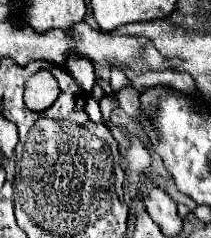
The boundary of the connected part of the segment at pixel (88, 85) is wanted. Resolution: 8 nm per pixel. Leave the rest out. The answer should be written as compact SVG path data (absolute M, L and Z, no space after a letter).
M68 57L68 61L64 63L64 69L76 79L80 89L84 89L86 93L92 91L96 75L94 75L94 65L88 63L86 57Z

